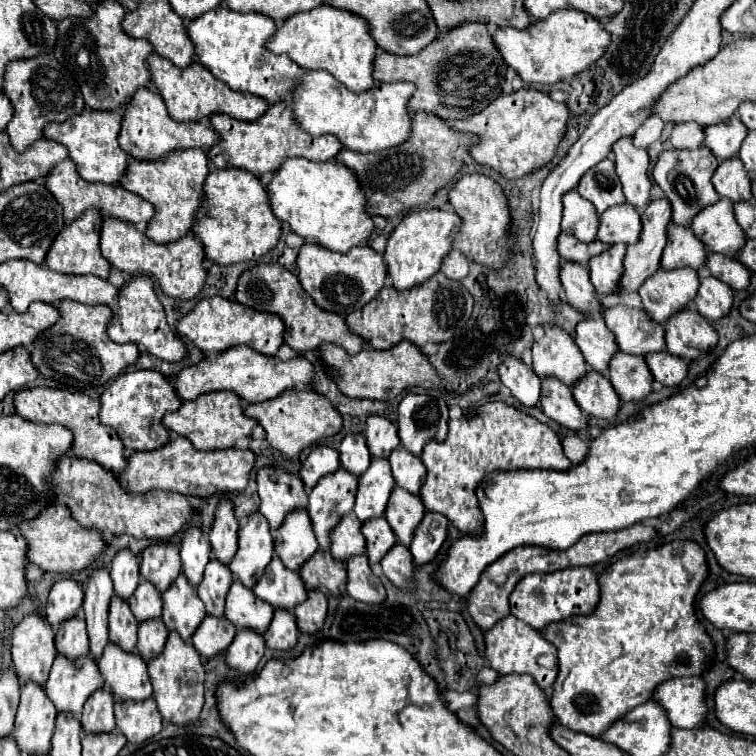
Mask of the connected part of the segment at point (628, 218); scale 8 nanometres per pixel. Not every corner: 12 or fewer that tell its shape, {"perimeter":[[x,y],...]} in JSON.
{"perimeter":[[622,204],[600,214],[600,242],[636,244],[642,220]]}

